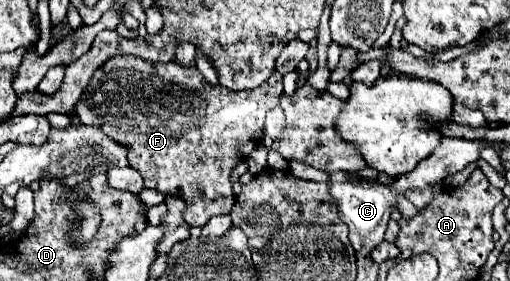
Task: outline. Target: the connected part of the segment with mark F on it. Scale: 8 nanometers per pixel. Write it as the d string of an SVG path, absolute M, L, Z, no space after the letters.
M134 55L110 57L86 85L80 101L76 103L76 115L86 125L98 125L104 133L128 147L128 163L144 177L146 189L156 189L164 195L176 195L186 203L184 221L190 227L206 225L210 217L230 213L236 197L232 193L230 169L244 161L264 135L266 113L280 103L282 73L274 71L272 77L252 91L230 91L222 85L196 87L186 79L186 71L176 61L152 63Z

